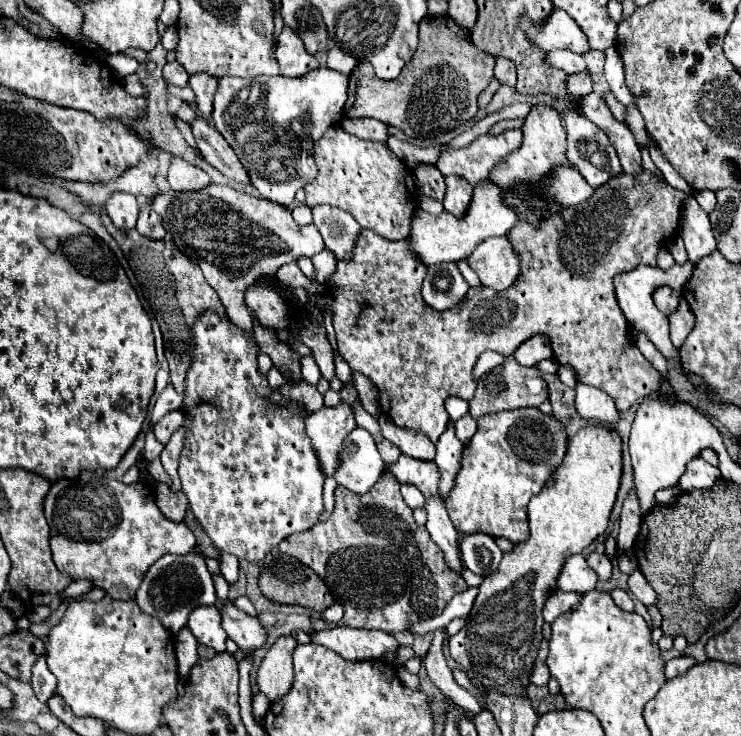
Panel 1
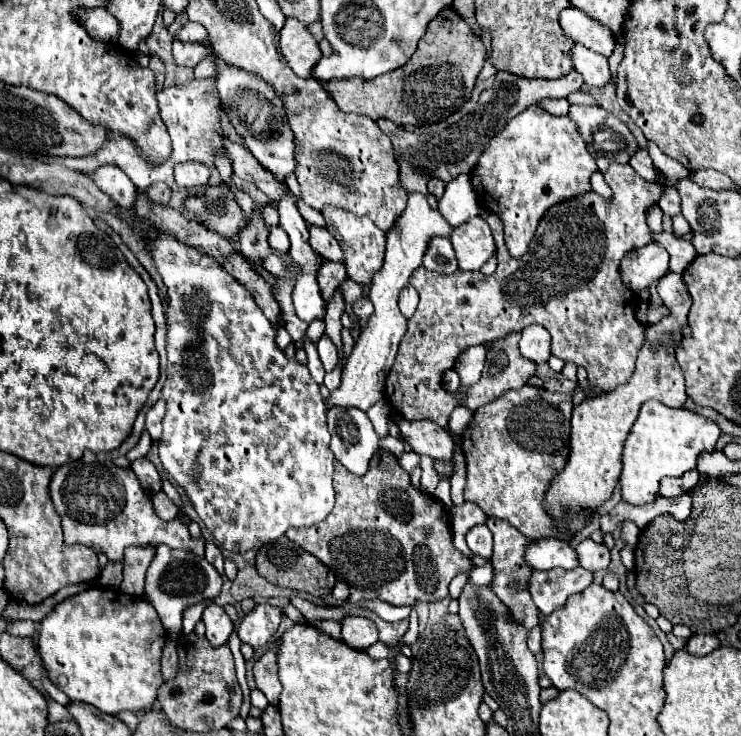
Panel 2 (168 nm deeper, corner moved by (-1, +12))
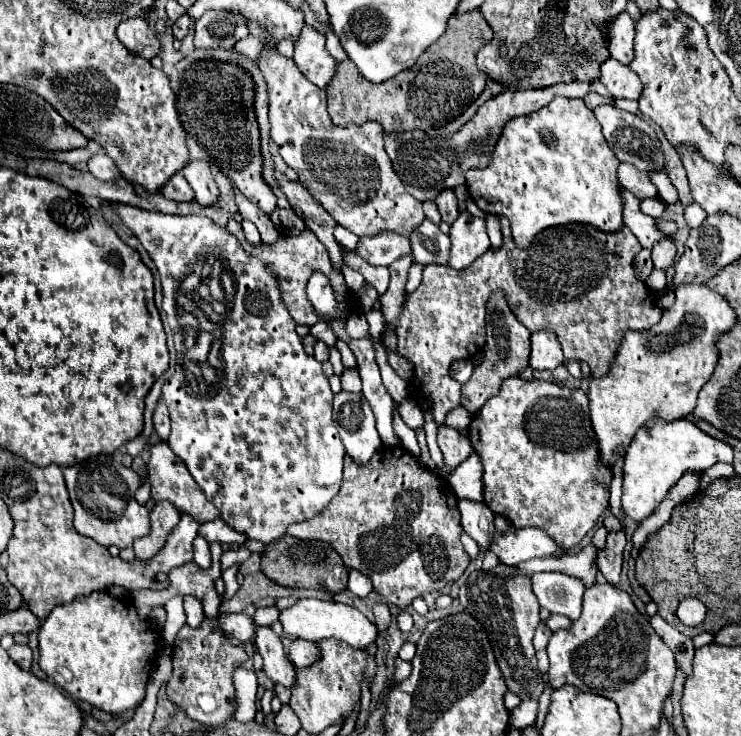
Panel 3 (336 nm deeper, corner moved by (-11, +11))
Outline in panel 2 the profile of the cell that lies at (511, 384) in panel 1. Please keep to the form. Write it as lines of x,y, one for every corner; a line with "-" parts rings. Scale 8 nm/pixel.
512,332
504,338
492,340
492,342
484,342
486,344
486,368
482,372
482,378
466,388
466,396
464,396
464,406
468,410
476,410
484,404
488,404
488,400
496,400
498,396
502,396
502,392
512,390
512,388
520,388
528,382
530,376
534,376
536,364
526,360
520,350
518,350
518,340
520,340
520,332

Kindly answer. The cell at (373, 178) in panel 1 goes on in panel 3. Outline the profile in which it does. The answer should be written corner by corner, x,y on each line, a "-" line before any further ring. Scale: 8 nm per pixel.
248,19
248,31
262,37
268,47
254,61
268,87
272,141
278,145
278,153
300,177
312,197
332,215
332,219
364,237
380,231
412,233
420,221
424,221
422,203
406,193
400,177
392,169
390,157
384,149
384,129
378,121
366,121
364,125
338,127
328,115
326,89
310,83
296,63
278,53
278,41
258,21

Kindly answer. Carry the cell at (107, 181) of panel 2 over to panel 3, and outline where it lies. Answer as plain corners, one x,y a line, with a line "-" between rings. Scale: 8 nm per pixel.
96,155
88,161
90,173
100,181
118,181
122,179
120,173
116,173
116,165
112,165
112,159
108,155

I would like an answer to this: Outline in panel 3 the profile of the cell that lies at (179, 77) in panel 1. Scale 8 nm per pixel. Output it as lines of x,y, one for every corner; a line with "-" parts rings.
206,11
194,25
196,49
232,49
236,41
248,35
246,21
232,11

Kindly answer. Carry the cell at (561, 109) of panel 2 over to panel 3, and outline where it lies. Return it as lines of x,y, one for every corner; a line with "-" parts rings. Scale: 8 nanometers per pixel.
590,92
584,97
584,102
588,108
594,110
600,104
614,105
614,98
605,98
595,92

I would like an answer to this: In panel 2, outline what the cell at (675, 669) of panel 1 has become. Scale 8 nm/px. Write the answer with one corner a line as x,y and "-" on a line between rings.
694,634
692,640
688,640
688,644
684,648
696,656
706,656
712,650
720,648
720,640
716,634

